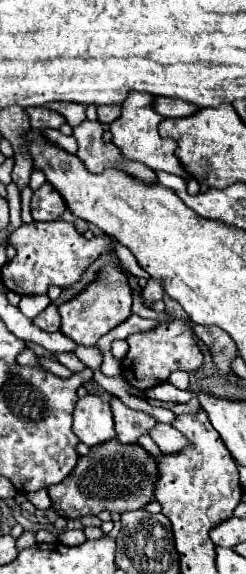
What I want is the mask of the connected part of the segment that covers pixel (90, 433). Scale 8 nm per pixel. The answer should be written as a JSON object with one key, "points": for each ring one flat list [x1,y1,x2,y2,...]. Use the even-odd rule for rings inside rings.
{"points":[[98,395,82,397,76,403,72,415,74,415,72,431,88,447,100,445,116,437,110,405,102,401]]}

